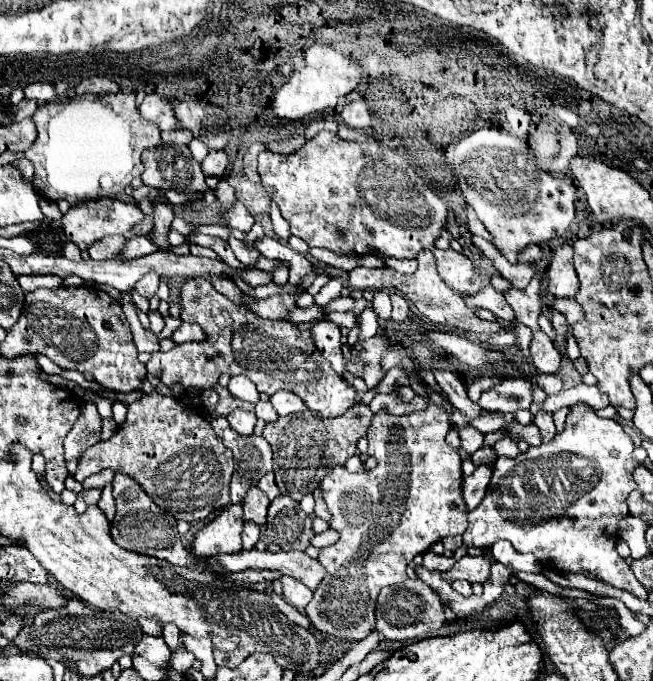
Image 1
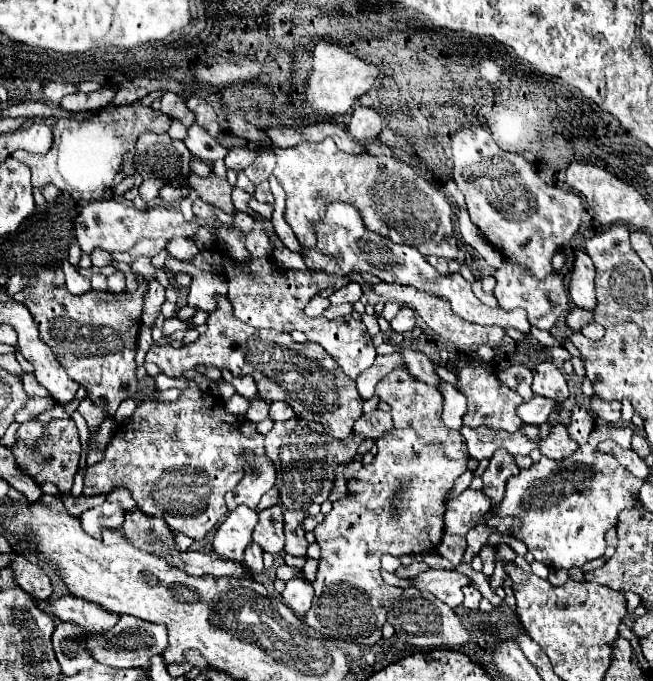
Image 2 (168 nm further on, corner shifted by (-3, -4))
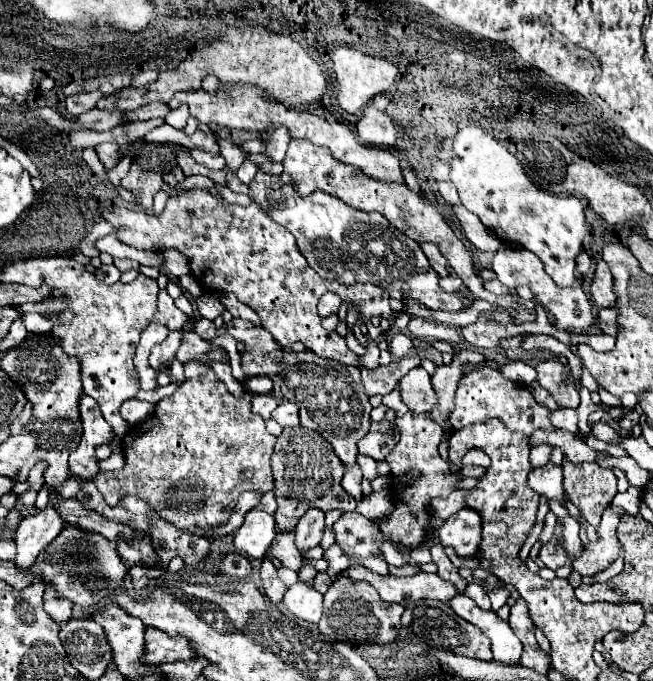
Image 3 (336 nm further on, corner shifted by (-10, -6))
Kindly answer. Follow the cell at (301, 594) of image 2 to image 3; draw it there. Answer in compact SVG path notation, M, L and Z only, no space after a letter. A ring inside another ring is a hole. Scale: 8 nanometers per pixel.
M298 581L292 587L288 587L282 603L288 609L288 613L296 619L318 623L322 617L322 593L308 583Z

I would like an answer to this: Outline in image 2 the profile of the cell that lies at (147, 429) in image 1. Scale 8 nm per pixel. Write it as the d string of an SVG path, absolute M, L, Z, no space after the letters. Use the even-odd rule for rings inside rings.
M193 379L187 381L187 389L181 391L179 399L173 403L147 401L135 409L129 423L121 423L117 433L107 445L105 459L97 465L87 467L85 473L85 489L83 495L101 495L111 493L115 487L125 487L131 491L139 509L151 517L161 517L171 531L179 531L195 541L201 541L217 523L227 517L225 493L235 489L245 475L245 459L243 451L251 449L255 455L263 455L264 435L257 433L255 437L245 437L239 427L235 427L225 411L219 396L201 391Z

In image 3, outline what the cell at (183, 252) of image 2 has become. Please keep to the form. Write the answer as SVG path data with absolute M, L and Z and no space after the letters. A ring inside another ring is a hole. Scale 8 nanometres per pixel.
M164 251L164 261L166 261L166 269L172 277L180 277L190 273L190 259L186 259L186 255L182 255L180 251Z

